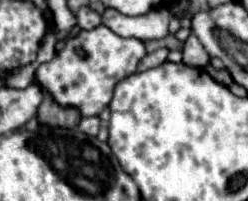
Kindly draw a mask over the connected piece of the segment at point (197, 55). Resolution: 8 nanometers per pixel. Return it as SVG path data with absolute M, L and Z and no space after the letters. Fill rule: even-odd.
M189 34L187 40L183 42L183 62L195 68L203 68L209 62L209 54L203 50L203 46L193 34Z

